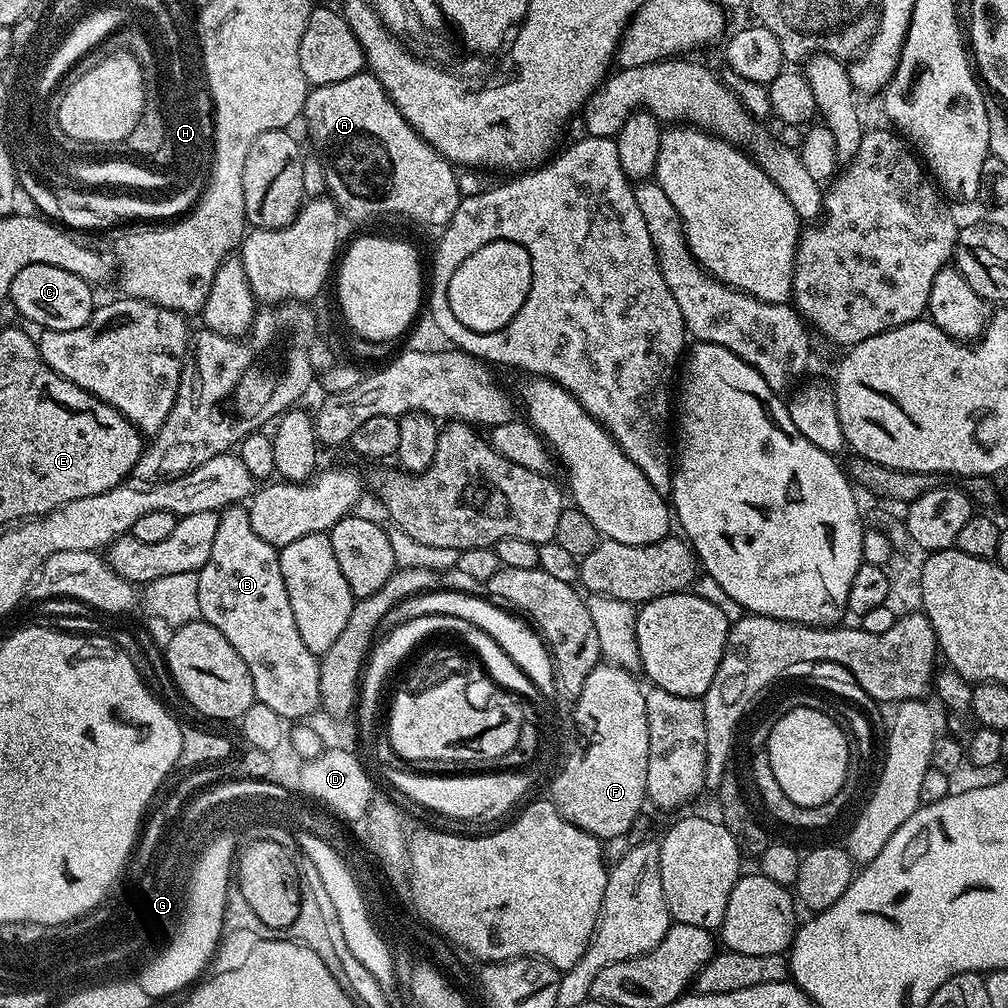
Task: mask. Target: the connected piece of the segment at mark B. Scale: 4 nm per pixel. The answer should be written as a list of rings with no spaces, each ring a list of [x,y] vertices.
[[[243,503],[231,504],[220,512],[214,547],[210,549],[206,566],[202,566],[199,573],[198,606],[201,617],[214,626],[214,630],[222,630],[226,642],[230,642],[230,646],[238,650],[242,662],[246,662],[257,701],[270,706],[274,714],[283,716],[288,722],[303,721],[312,711],[317,711],[320,708],[320,661],[317,653],[306,650],[306,642],[302,642],[302,634],[298,634],[294,610],[290,610],[290,594],[286,594],[286,582],[282,582],[279,551],[266,542],[266,538],[258,538],[258,534],[254,534],[248,509]]]

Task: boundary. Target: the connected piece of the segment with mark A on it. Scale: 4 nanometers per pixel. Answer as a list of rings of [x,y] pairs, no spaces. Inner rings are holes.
[[[365,70],[354,74],[354,78],[345,78],[343,82],[330,82],[329,84],[317,84],[311,89],[304,103],[302,120],[308,123],[308,132],[312,135],[312,140],[316,143],[315,150],[319,158],[323,161],[325,168],[325,178],[328,183],[327,195],[335,200],[336,207],[340,209],[345,217],[348,216],[352,220],[376,220],[379,216],[405,216],[408,220],[417,220],[420,224],[425,224],[428,228],[436,228],[435,230],[443,230],[450,222],[450,218],[454,218],[454,210],[458,210],[462,199],[462,191],[460,192],[460,180],[456,177],[457,169],[452,161],[447,160],[441,152],[436,151],[412,128],[410,122],[406,120],[398,106],[394,104],[388,92],[382,86],[382,82],[378,82],[378,78],[372,75],[371,71]]]

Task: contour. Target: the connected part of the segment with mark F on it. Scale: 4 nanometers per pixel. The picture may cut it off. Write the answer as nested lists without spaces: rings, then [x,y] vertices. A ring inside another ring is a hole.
[[[601,662],[596,665],[594,670],[590,670],[590,674],[586,674],[586,686],[582,686],[582,694],[574,701],[574,715],[576,718],[574,743],[576,746],[575,755],[572,755],[571,764],[568,769],[557,780],[551,777],[550,785],[556,789],[556,800],[560,804],[560,808],[567,813],[572,820],[575,820],[574,826],[578,826],[582,830],[586,830],[591,836],[597,836],[601,842],[609,842],[608,840],[616,840],[619,836],[624,836],[632,828],[632,823],[640,816],[640,811],[646,808],[646,770],[648,769],[648,751],[650,750],[650,734],[646,726],[646,692],[636,681],[637,677],[633,673],[628,672],[625,668],[619,668],[614,664]]]

